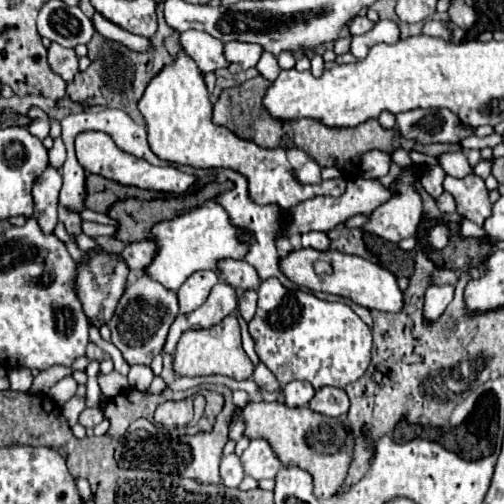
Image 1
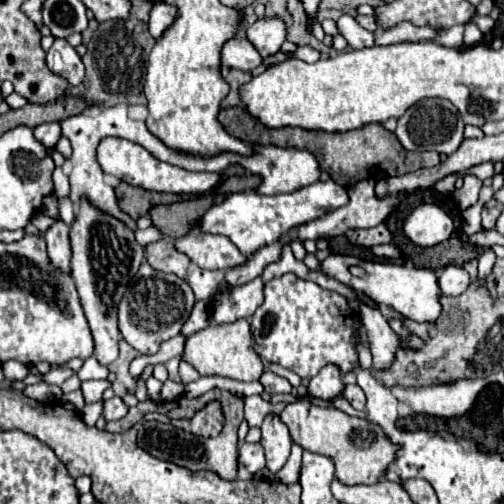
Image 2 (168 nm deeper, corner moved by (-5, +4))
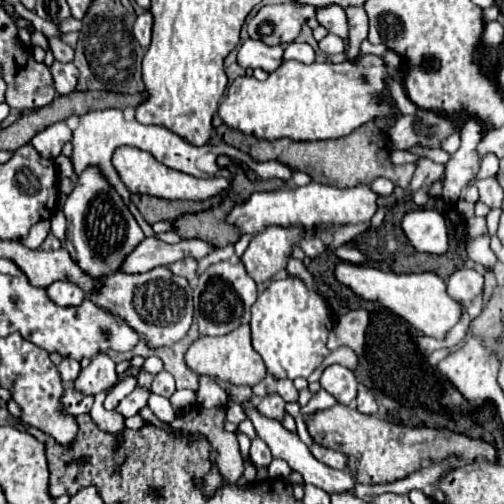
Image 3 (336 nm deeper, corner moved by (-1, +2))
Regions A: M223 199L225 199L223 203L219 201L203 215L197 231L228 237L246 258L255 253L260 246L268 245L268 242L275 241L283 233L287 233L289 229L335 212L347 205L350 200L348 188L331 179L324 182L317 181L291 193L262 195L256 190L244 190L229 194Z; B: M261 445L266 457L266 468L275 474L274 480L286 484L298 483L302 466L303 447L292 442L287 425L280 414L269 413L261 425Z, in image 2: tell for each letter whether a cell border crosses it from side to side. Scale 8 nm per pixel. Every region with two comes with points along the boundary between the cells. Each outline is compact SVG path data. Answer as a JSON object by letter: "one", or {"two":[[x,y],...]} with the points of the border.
{"A":"one","B":{"two":[[292,442],[288,457],[276,474]]}}

